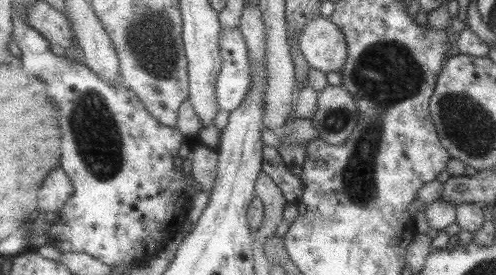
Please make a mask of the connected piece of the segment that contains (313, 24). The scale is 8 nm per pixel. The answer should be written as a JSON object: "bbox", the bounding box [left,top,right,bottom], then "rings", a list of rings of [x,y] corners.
{"bbox":[297,16,347,73],"rings":[[[316,16],[297,35],[299,50],[308,67],[322,73],[339,72],[346,61],[347,45],[329,17]]]}

